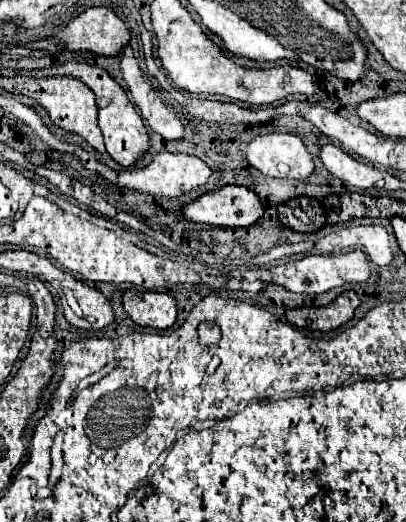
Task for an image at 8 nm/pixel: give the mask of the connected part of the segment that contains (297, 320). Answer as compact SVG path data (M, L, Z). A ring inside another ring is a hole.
M354 290L340 294L332 304L322 308L294 308L286 310L286 320L296 328L312 332L330 332L354 318L354 310L360 306L360 298Z

